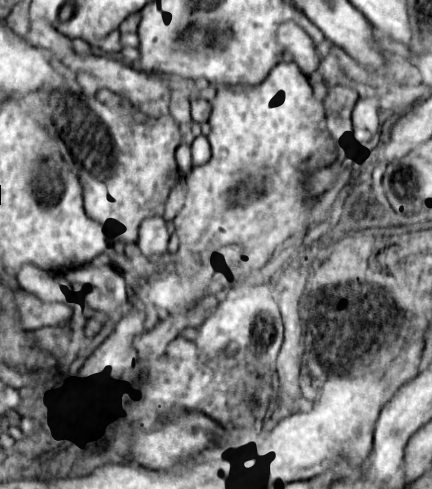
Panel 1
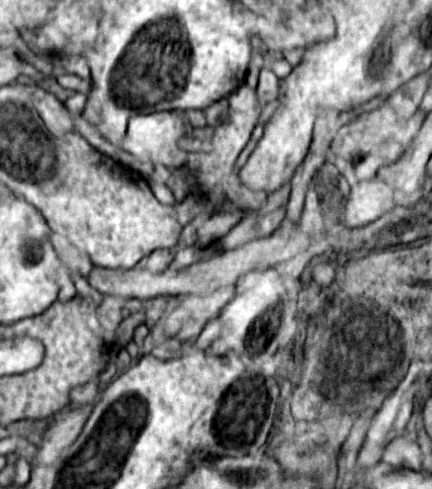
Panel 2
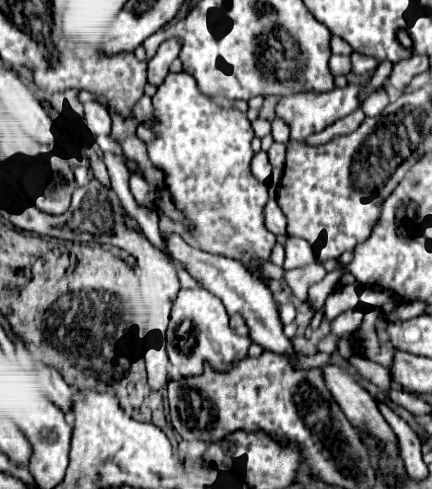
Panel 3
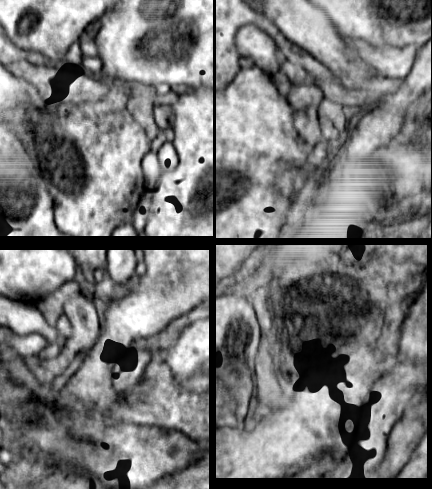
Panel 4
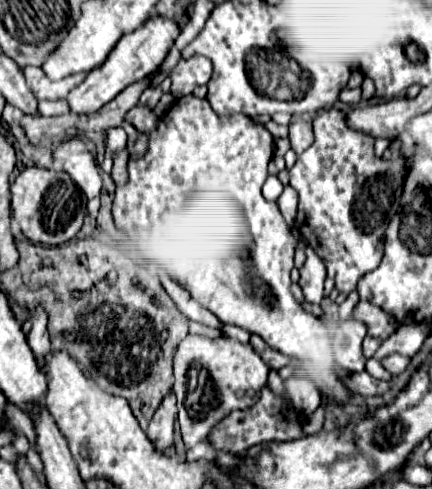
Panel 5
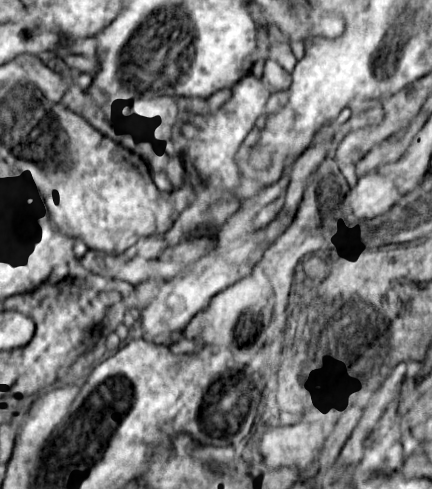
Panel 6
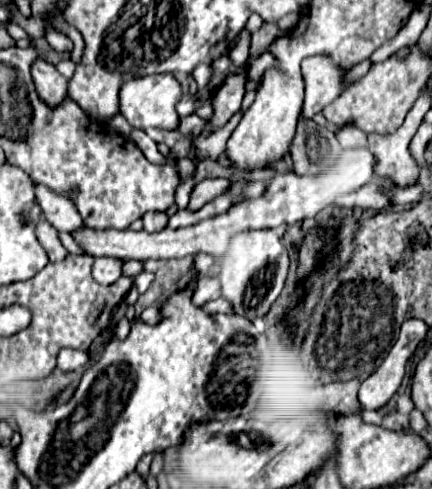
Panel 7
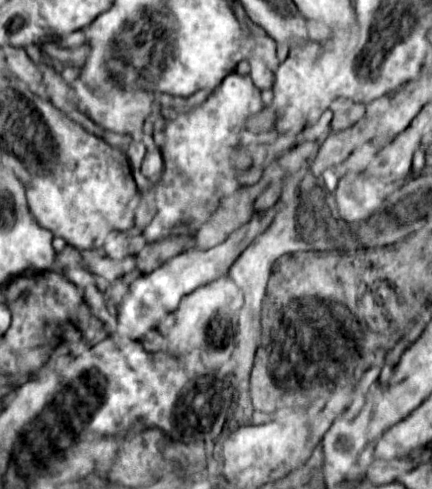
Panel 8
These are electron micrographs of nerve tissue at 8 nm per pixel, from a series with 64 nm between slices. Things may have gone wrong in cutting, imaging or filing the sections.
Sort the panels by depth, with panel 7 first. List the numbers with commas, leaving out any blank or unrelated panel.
7, 2, 6, 8, 3, 1, 4, 5

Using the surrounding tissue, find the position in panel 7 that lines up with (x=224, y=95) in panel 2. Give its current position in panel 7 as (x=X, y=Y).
(x=216, y=59)

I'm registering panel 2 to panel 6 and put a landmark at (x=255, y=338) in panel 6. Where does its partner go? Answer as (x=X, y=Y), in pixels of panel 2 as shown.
(x=266, y=347)

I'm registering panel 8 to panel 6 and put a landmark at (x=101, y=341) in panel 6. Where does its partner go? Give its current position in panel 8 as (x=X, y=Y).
(x=76, y=336)

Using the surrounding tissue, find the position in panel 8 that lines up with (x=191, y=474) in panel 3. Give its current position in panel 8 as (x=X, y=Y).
(x=199, y=473)

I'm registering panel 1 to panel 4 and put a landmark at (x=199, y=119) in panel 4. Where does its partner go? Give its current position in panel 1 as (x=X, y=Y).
(x=234, y=115)

